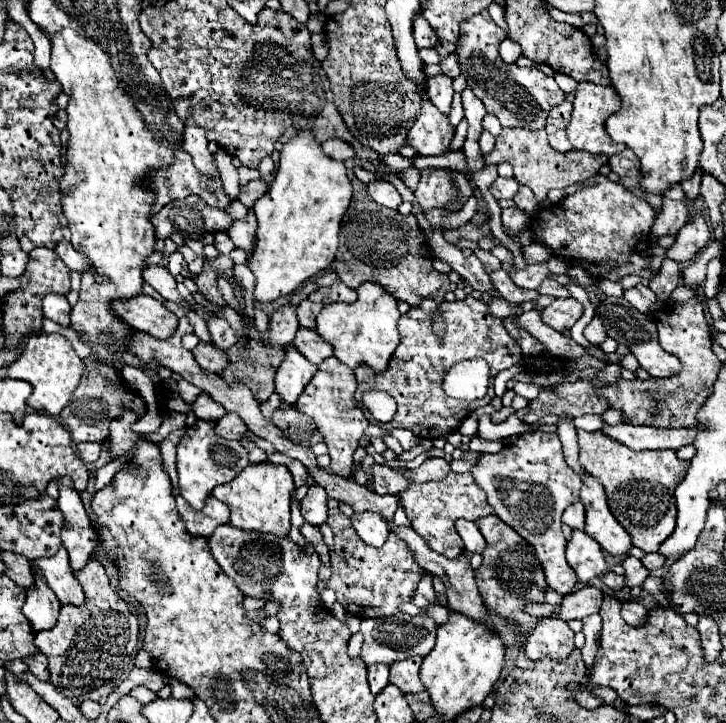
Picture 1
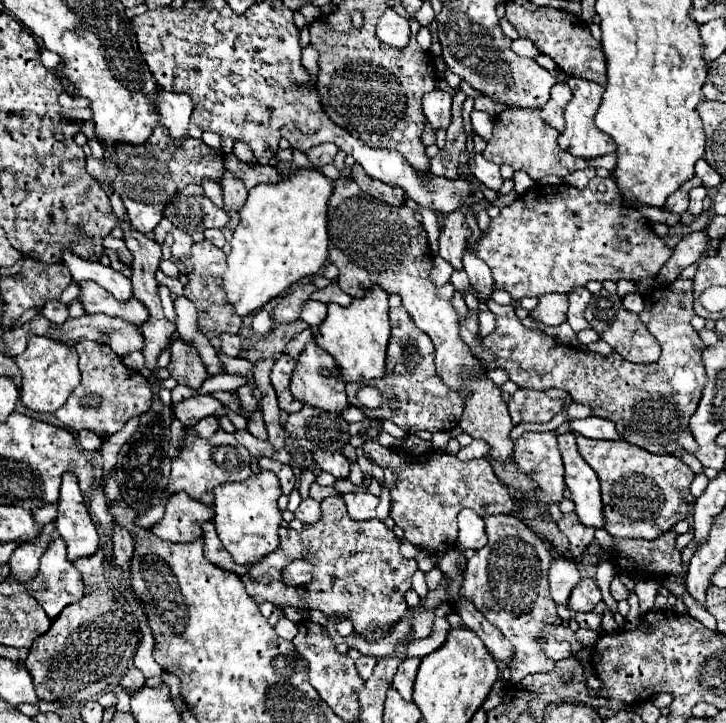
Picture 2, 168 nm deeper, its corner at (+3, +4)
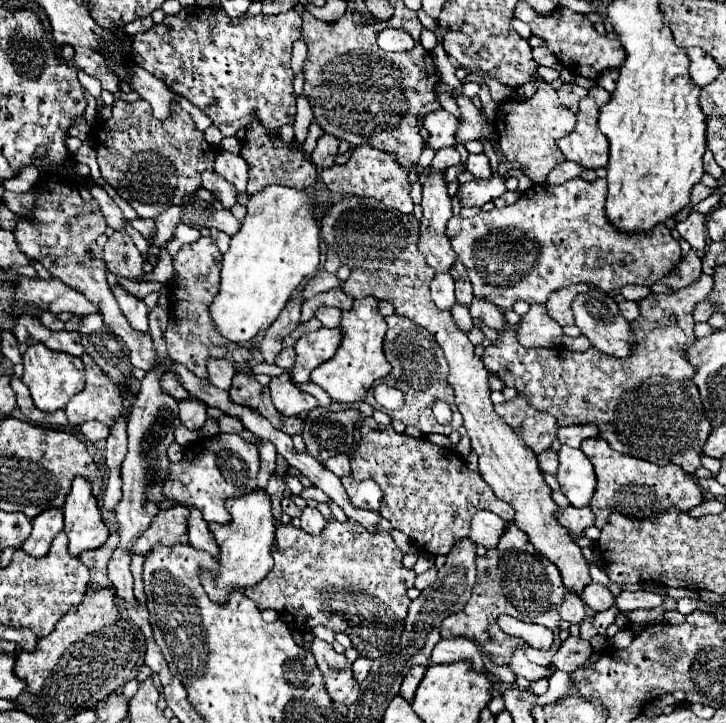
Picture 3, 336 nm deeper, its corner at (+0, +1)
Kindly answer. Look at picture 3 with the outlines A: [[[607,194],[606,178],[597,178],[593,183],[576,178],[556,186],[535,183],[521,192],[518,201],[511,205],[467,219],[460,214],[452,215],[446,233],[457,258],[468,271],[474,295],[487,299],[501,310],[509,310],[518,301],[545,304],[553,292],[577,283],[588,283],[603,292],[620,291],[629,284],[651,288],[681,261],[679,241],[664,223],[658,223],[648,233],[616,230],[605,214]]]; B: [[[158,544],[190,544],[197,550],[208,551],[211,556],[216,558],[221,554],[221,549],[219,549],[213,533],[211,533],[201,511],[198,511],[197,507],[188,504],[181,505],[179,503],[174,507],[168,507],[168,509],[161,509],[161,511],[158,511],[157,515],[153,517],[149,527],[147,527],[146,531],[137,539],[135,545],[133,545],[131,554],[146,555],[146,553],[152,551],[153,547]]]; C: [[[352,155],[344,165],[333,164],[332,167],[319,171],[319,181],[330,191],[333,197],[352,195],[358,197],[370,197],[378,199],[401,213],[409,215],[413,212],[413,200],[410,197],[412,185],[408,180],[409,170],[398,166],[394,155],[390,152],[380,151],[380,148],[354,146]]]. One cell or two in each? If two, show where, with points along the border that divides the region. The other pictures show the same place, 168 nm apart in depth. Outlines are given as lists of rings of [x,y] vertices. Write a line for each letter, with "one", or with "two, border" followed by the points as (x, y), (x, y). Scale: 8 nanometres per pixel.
A: one
B: two, border (186, 505), (189, 511), (186, 524), (188, 543)
C: one

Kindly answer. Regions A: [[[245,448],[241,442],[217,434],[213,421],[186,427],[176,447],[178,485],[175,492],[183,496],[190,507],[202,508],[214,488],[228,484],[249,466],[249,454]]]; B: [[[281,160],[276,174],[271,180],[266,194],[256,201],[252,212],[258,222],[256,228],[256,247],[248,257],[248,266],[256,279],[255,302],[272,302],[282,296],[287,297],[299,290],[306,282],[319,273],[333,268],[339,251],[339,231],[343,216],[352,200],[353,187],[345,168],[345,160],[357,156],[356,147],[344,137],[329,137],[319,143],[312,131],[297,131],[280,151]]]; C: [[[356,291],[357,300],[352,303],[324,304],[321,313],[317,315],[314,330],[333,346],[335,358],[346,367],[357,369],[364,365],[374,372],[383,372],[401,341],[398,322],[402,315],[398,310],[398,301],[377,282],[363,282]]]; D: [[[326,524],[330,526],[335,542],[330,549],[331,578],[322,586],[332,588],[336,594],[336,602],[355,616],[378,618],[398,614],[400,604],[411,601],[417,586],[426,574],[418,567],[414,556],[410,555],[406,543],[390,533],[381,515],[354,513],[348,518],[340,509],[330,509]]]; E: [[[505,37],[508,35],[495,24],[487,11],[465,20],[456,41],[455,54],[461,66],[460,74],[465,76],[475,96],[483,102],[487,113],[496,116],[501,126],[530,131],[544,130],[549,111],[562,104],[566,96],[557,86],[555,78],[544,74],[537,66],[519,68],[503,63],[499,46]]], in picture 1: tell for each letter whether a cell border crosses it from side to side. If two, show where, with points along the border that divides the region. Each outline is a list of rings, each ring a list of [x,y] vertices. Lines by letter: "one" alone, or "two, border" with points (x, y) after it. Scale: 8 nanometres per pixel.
A: one
B: two, border (321, 143), (320, 146), (327, 155), (335, 159), (341, 159), (344, 162)
C: one
D: two, border (350, 518), (356, 533), (366, 543), (374, 547), (380, 548), (390, 533)
E: one

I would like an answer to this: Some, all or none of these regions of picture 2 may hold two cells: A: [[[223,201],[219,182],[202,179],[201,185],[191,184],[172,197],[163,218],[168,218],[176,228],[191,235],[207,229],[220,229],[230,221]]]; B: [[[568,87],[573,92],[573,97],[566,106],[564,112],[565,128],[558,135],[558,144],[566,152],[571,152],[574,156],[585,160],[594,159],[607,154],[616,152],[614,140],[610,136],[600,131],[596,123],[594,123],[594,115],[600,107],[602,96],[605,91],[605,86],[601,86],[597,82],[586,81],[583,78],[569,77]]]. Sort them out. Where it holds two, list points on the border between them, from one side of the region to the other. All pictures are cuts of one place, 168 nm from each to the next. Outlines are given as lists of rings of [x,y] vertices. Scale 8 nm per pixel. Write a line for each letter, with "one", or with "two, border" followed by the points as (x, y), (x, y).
A: two, border (201, 185), (204, 194), (216, 205), (224, 208)
B: one

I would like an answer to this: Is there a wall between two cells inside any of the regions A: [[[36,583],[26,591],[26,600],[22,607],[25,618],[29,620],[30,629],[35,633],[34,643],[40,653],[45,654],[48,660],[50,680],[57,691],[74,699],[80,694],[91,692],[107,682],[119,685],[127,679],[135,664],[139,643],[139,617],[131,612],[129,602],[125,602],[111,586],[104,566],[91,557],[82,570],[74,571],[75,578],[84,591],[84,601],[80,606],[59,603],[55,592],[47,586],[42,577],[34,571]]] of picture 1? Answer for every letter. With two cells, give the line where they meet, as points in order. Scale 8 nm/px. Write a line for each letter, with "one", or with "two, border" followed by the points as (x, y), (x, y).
A: two, border (61, 604), (56, 623), (50, 629), (36, 632)

